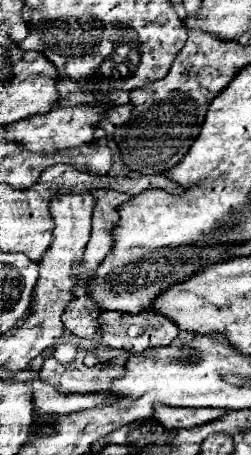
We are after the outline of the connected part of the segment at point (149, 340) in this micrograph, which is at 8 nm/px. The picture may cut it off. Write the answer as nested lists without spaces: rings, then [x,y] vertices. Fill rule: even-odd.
[[[156,310],[140,314],[102,312],[98,316],[100,344],[128,352],[144,352],[152,346],[166,346],[178,336],[178,326]]]

